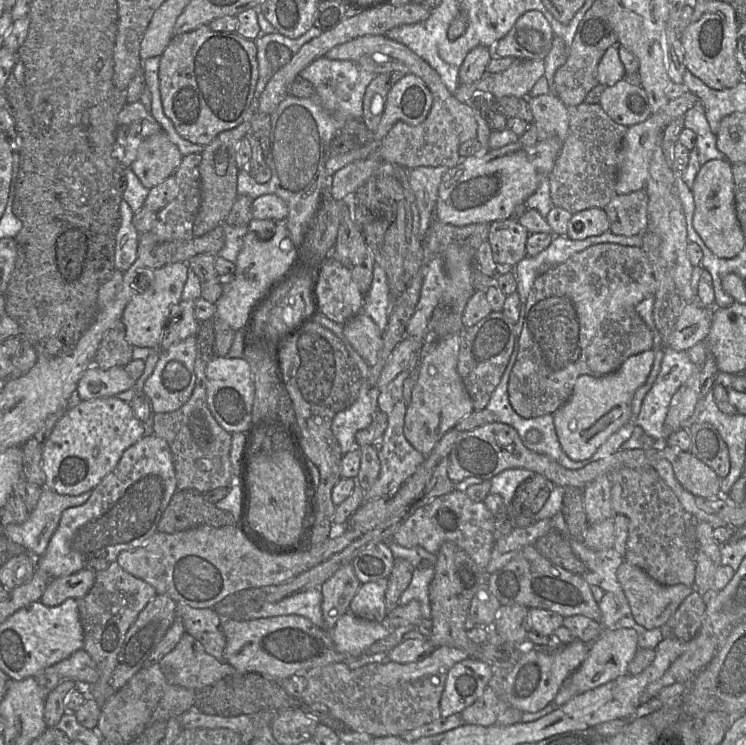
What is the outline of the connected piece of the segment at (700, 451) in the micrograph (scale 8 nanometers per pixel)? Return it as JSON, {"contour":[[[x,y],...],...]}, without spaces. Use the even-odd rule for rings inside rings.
{"contour":[[[695,423],[688,429],[691,435],[690,452],[724,478],[730,471],[728,447],[719,431],[710,423]]]}

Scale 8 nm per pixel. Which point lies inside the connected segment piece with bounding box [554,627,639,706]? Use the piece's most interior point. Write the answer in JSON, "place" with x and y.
{"place":[609,655]}

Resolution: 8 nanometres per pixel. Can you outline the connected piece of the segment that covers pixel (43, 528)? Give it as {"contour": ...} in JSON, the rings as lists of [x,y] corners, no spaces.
{"contour":[[[44,488],[39,500],[28,519],[19,525],[9,524],[2,531],[2,535],[22,545],[34,558],[38,558],[46,551],[51,537],[59,526],[62,513],[71,507],[84,504],[91,496],[87,491],[78,496],[61,495]]]}

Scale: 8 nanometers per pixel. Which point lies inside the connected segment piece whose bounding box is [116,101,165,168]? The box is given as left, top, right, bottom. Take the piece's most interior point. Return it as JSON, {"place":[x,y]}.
{"place":[135,124]}

